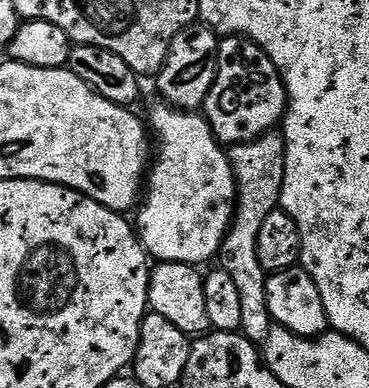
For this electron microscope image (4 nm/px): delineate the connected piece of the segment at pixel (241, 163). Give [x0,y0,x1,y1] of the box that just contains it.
[217,132,285,344]

